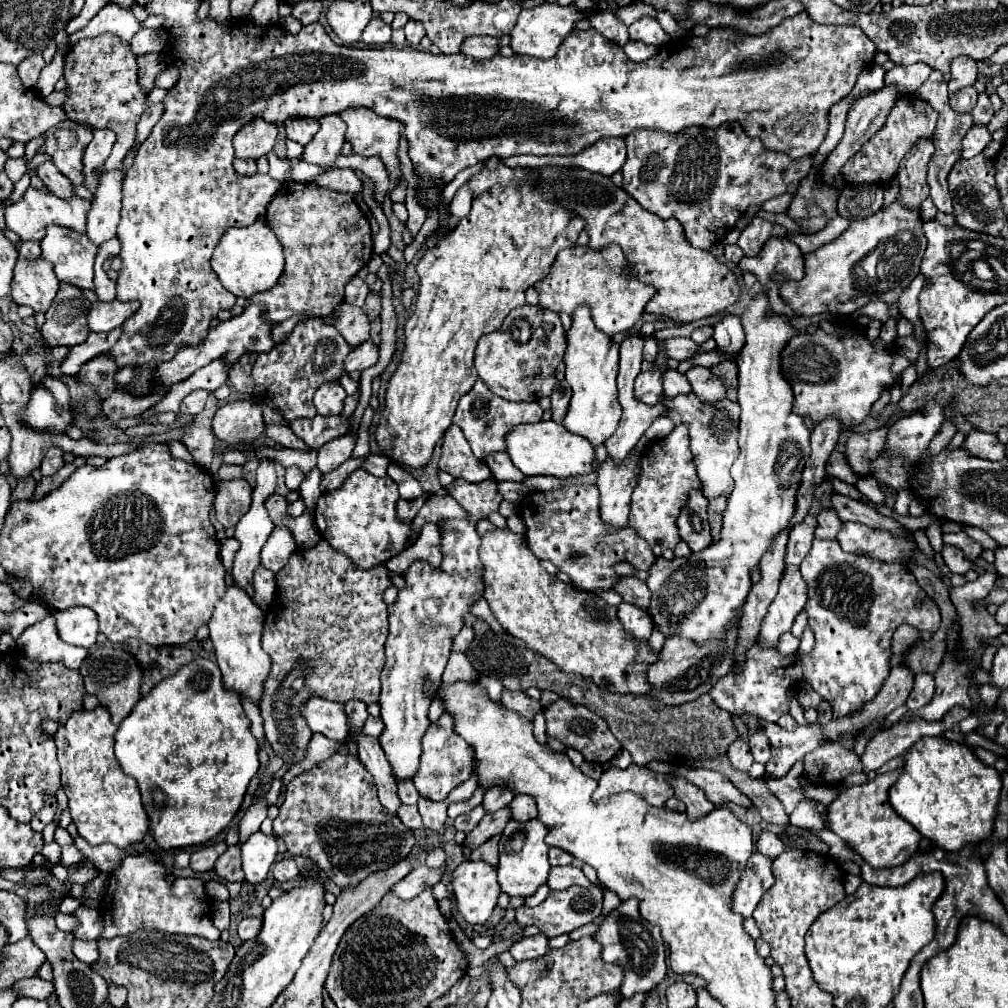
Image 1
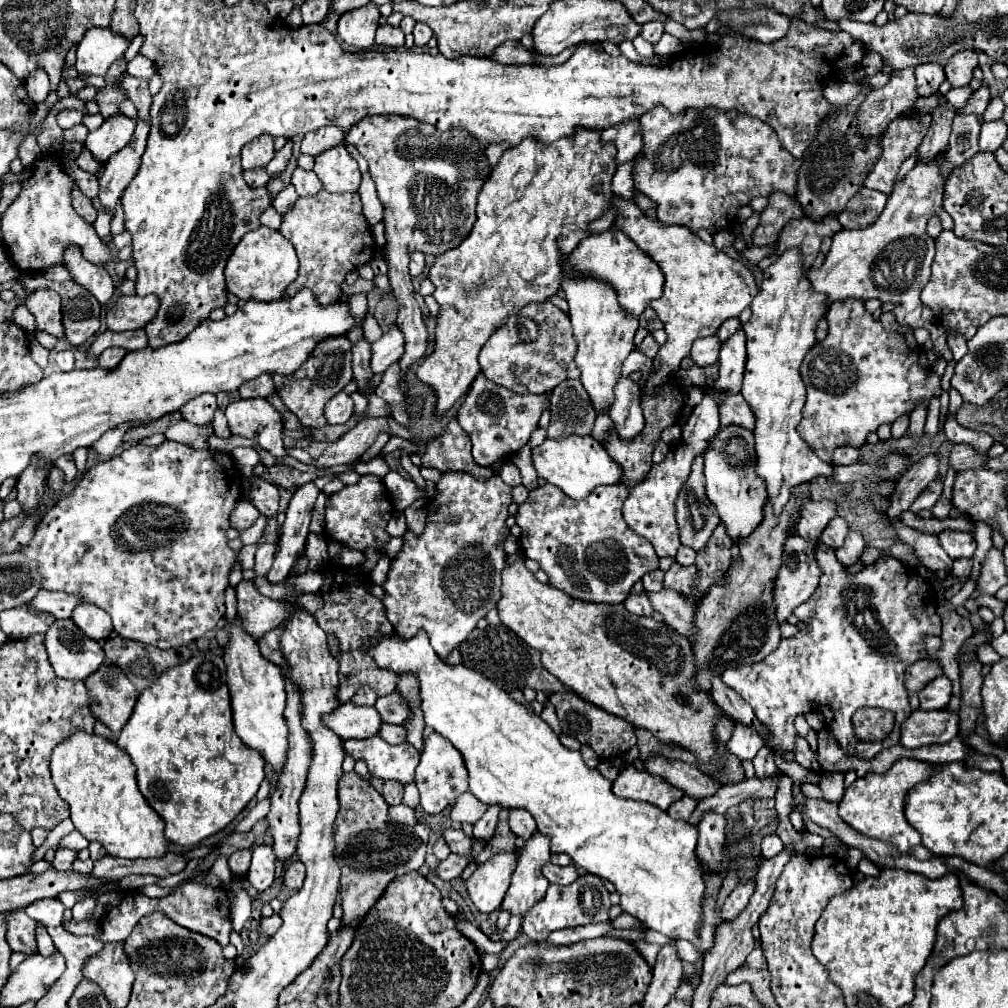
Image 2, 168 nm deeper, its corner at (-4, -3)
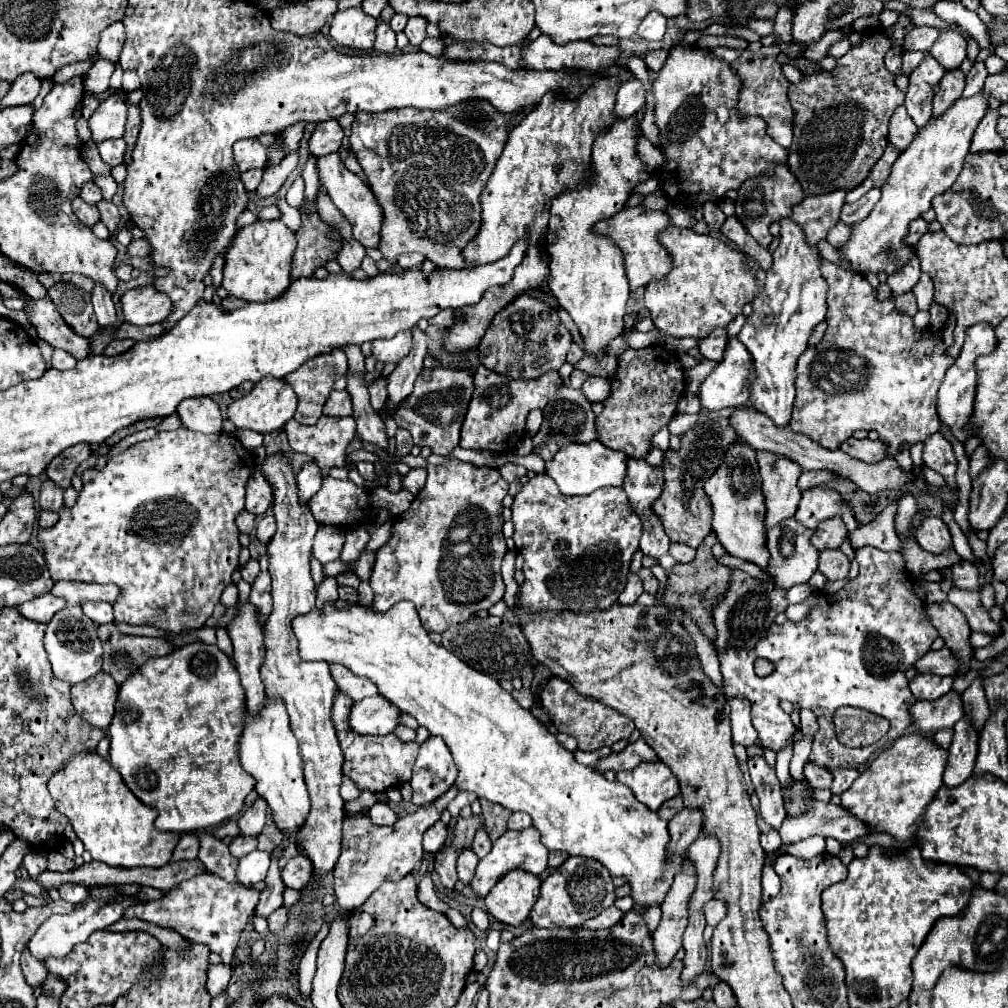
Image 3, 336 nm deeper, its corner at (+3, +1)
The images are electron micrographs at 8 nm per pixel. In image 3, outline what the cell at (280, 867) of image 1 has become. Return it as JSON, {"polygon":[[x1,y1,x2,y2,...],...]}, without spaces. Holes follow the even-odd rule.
{"polygon":[[295,856,287,862,287,866,281,872,281,878,285,882,287,888,295,888,295,890,303,890,311,878,313,878,313,868,311,868,311,860,307,860,307,856]]}

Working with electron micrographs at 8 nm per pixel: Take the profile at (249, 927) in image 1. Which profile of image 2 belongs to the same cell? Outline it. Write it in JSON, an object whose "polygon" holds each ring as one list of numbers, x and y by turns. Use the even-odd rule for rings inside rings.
{"polygon":[[272,914,270,918,262,918,262,920,260,920,258,932,260,932,260,934,264,934,264,936,272,936,272,934,280,928,280,924,282,924,280,916,278,916,278,914]]}

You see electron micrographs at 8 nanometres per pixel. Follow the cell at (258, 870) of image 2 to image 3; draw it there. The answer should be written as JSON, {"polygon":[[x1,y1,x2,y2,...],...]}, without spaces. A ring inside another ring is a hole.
{"polygon":[[253,850,251,854,247,854,245,858,239,860,237,882,241,882,243,886,253,886,253,884,265,880,267,870,269,870,269,862,271,862,271,856,267,852]]}

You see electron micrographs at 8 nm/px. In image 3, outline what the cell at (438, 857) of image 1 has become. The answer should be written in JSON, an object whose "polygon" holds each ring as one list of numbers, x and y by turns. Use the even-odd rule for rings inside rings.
{"polygon":[[439,820,439,822,433,824,433,826,425,832,425,836,423,836,423,848,425,848,425,852,429,852,429,854,439,852,439,848,441,848,443,842,445,842,445,838,447,838,447,826]]}

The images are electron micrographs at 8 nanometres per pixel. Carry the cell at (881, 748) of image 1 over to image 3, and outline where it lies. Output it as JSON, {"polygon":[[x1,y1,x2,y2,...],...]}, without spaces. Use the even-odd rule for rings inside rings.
{"polygon":[[949,690,935,702,923,702,919,700,913,708,913,726,919,732,937,732,941,728,953,728,959,716,963,716,963,702,961,694,955,690]]}

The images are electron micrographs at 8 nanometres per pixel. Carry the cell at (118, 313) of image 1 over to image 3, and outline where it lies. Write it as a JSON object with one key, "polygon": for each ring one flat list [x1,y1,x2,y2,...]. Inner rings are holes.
{"polygon":[[139,286,133,290,127,290,121,298,125,320,137,326,147,324,159,324,167,320,173,312,173,304,169,296,163,296,163,292,151,288,151,286]]}

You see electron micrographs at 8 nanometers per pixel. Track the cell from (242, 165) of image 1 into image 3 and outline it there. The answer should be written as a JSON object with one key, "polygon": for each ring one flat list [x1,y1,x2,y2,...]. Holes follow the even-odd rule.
{"polygon":[[247,170,247,172,241,174,241,182,245,184,247,192,253,192,259,186,261,176,263,176,263,170]]}

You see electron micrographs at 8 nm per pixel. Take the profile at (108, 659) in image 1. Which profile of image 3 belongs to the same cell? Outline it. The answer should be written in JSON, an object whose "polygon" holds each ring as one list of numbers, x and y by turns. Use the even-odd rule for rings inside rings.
{"polygon":[[99,672,91,680,71,686,71,700,85,722,95,728,107,730,115,712,117,690,119,686,115,684,115,680,109,674]]}

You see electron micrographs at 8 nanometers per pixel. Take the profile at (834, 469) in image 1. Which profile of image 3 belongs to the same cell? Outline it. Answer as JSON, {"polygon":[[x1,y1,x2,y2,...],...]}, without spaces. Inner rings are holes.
{"polygon":[[849,438,841,444,841,450,847,452,849,456,853,458,859,458,867,464,873,464,873,462,881,462,883,458,887,458,887,446,881,444,879,440,857,440,857,438]]}

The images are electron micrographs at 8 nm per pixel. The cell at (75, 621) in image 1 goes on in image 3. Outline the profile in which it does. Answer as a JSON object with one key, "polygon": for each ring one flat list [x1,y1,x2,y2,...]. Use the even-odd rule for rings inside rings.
{"polygon":[[85,602,83,612,97,624,113,622,113,604,111,602]]}

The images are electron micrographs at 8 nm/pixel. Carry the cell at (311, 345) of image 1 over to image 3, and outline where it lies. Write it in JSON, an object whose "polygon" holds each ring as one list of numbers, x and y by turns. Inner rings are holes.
{"polygon":[[333,350,319,358,307,360,301,368,287,374,285,380,291,384,299,398,295,420,299,424,313,426,321,418,321,408,329,398,337,378,347,372,347,356,343,350]]}

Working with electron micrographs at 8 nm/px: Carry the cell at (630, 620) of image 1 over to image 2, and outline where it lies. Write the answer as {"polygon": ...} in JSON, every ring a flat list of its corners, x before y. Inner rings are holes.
{"polygon":[[644,592,638,594,638,596,628,596,624,606,626,606,628,612,634,612,636,616,652,616,654,614,654,610,652,610,652,606,650,606]]}

